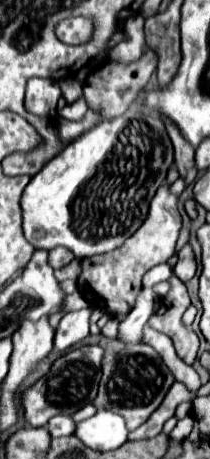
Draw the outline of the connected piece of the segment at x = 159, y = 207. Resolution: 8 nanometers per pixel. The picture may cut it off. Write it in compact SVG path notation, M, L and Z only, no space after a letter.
M161 185L151 201L149 215L143 225L119 247L105 255L95 255L81 261L81 275L77 279L79 291L95 305L103 307L109 315L123 315L133 309L135 299L141 291L141 277L155 265L165 263L175 255L175 243L181 229L181 215L177 211L177 197L169 191L169 185Z

